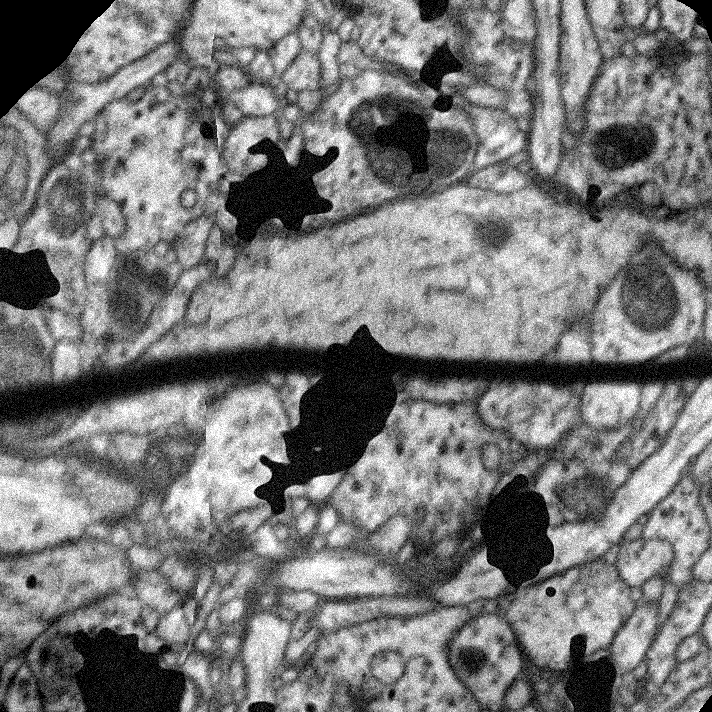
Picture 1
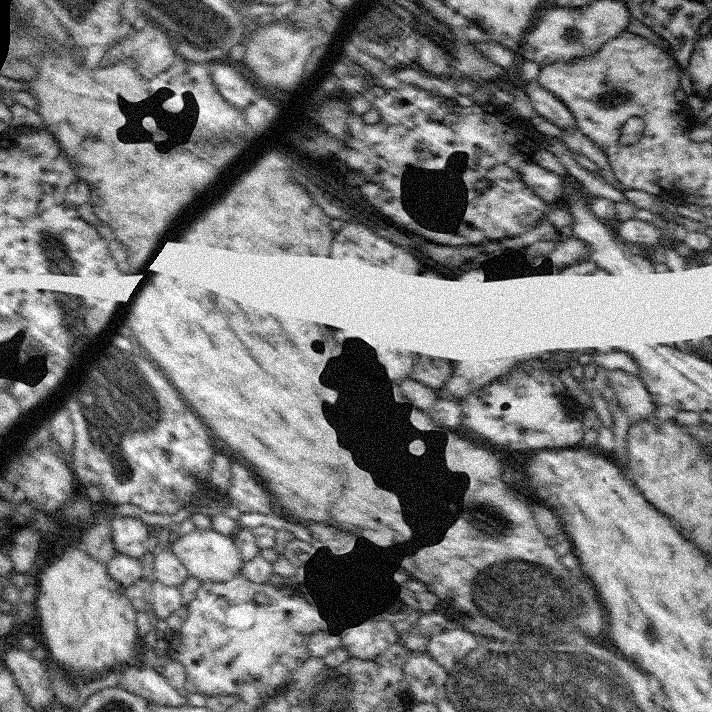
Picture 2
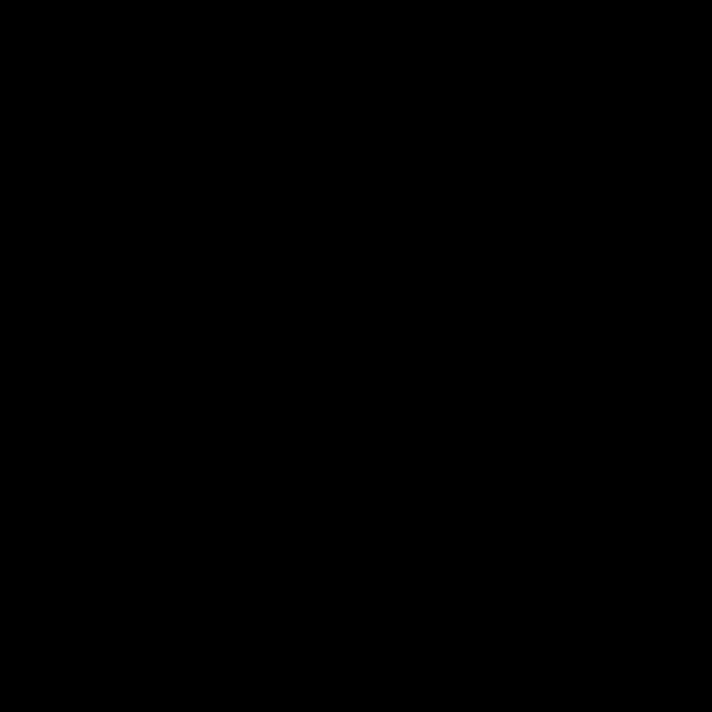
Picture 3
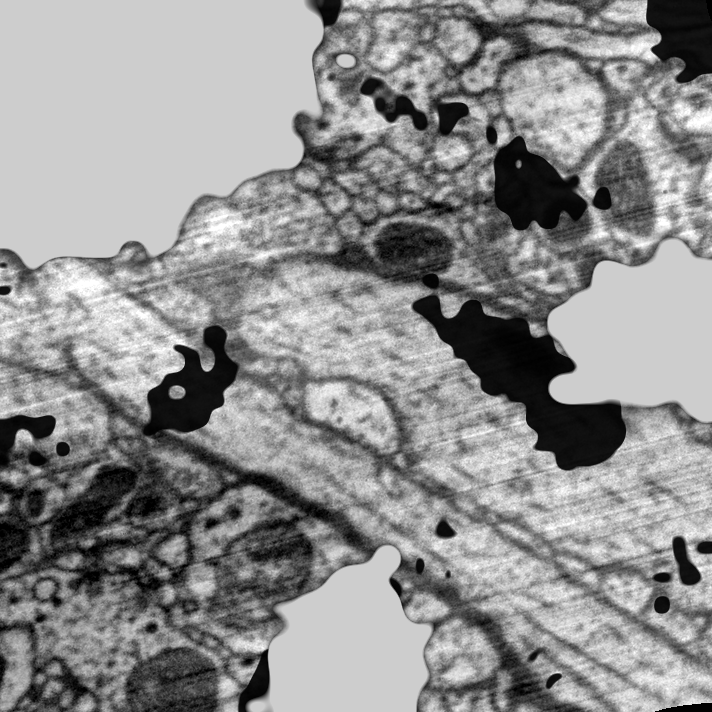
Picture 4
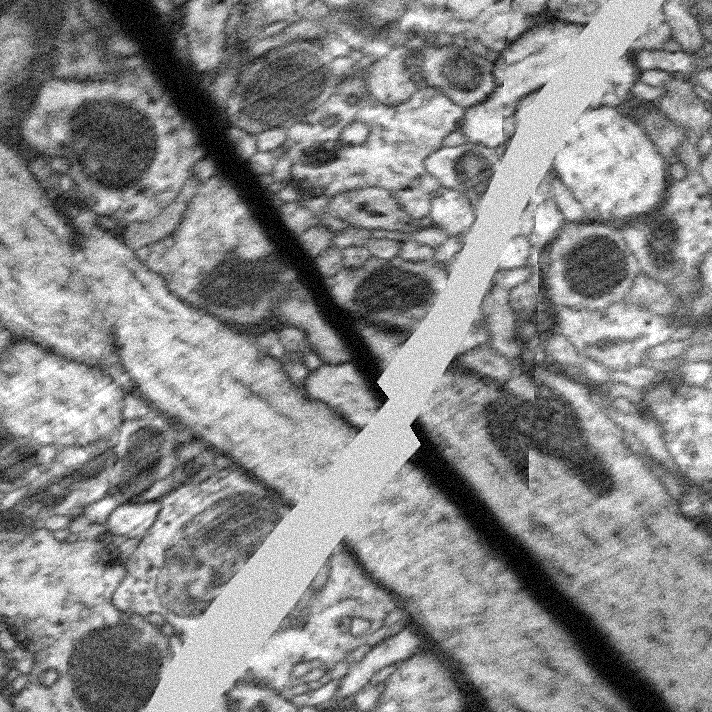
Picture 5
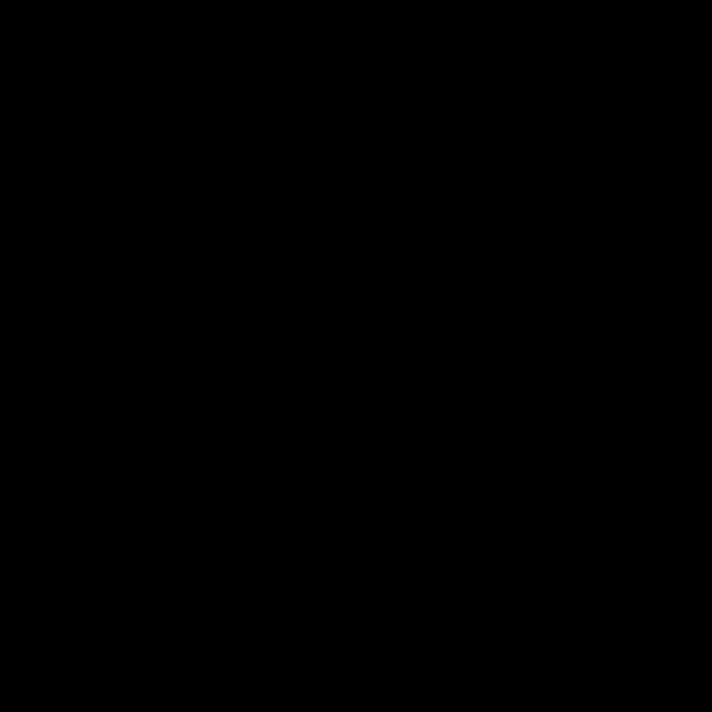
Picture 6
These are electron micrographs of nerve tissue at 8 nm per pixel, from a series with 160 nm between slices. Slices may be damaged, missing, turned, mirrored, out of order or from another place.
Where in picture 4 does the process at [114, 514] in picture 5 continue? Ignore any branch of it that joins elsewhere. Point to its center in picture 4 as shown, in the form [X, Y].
[174, 549]

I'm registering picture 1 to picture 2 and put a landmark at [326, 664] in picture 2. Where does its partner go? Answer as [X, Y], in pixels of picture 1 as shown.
[105, 225]

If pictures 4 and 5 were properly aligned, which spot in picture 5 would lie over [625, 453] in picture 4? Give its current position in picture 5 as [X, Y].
[600, 513]

